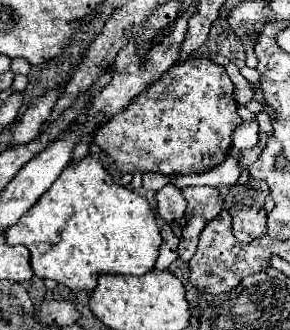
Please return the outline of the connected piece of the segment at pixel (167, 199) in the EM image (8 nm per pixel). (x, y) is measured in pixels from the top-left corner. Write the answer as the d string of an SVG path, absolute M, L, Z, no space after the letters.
M165 185L163 189L157 191L157 213L163 217L163 221L173 223L175 219L185 215L185 209L187 199L173 185Z

